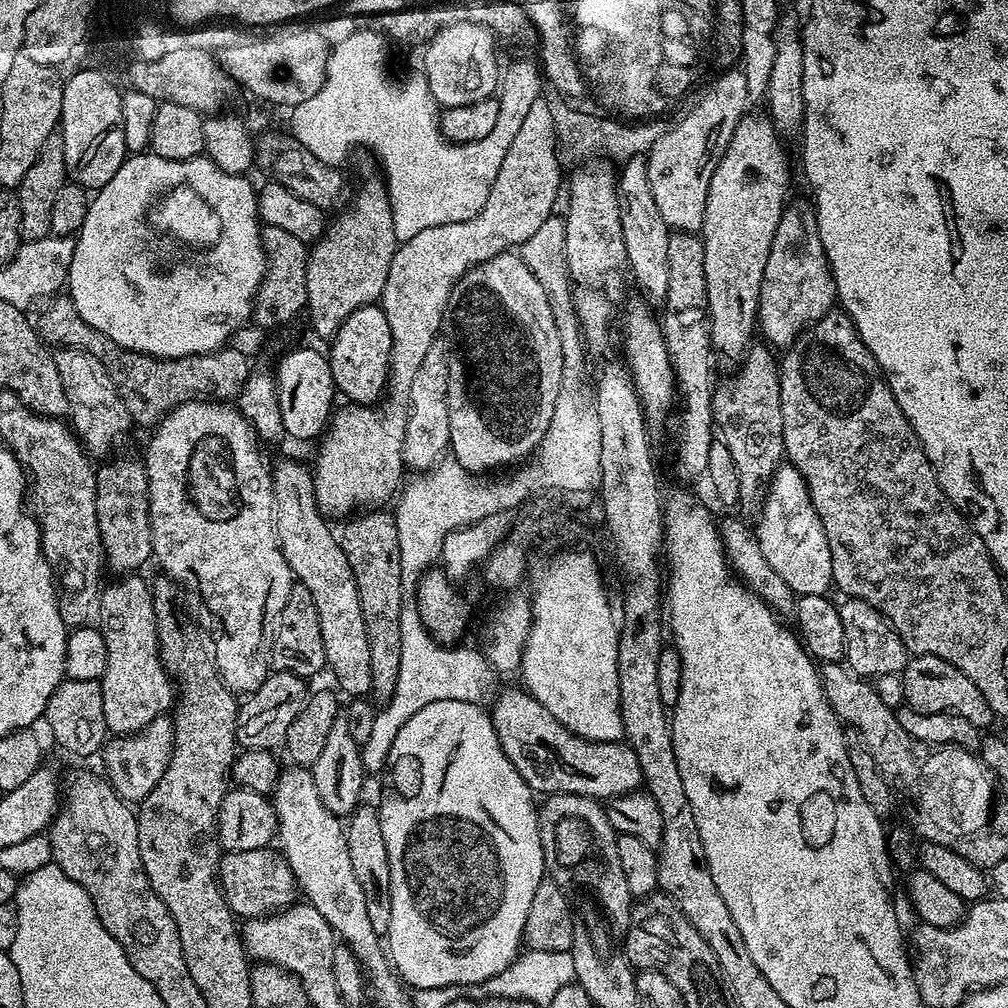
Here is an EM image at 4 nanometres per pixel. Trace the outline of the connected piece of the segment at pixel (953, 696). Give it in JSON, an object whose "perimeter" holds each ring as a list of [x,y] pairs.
{"perimeter":[[[934,654],[925,656],[912,656],[902,673],[905,686],[905,696],[903,703],[912,708],[915,712],[922,714],[942,714],[943,712],[953,712],[958,714],[958,718],[966,718],[976,728],[988,730],[994,721],[994,713],[990,702],[986,702],[982,690],[958,670],[946,658],[938,658]]]}

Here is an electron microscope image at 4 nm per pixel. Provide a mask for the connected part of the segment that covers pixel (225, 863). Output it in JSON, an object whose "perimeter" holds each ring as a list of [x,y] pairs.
{"perimeter":[[[271,847],[224,852],[218,865],[218,879],[230,910],[240,918],[271,916],[273,912],[282,912],[298,896],[296,879],[286,858]]]}

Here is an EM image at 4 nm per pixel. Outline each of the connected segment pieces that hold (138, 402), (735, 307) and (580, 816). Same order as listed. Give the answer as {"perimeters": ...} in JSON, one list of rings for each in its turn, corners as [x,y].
{"perimeters":[[[[67,294],[57,295],[47,301],[44,313],[38,320],[38,331],[41,340],[49,346],[77,348],[89,352],[102,362],[102,366],[110,374],[114,386],[132,412],[133,421],[137,425],[155,426],[179,404],[188,400],[207,398],[221,402],[231,401],[239,397],[242,386],[248,380],[250,358],[246,354],[225,346],[219,352],[207,352],[201,356],[183,356],[173,360],[160,360],[157,356],[147,356],[129,348],[118,346],[106,334],[94,330],[78,314],[72,297]]],[[[745,114],[738,122],[738,126],[714,170],[714,178],[710,178],[710,194],[706,194],[706,214],[698,233],[700,239],[704,241],[704,249],[706,250],[706,294],[708,295],[708,309],[712,319],[712,346],[719,355],[721,352],[726,359],[733,360],[733,362],[739,361],[743,357],[754,340],[752,330],[754,332],[758,326],[762,274],[766,274],[766,258],[770,258],[770,246],[774,242],[774,230],[778,230],[778,222],[782,218],[786,207],[786,199],[784,200],[784,198],[788,194],[788,156],[784,153],[783,142],[780,141],[783,139],[778,135],[775,125],[772,124],[767,115],[752,115]]],[[[554,792],[545,795],[543,800],[538,808],[538,819],[547,879],[561,886],[573,884],[576,888],[585,888],[597,900],[595,903],[611,931],[627,933],[630,927],[628,911],[632,904],[634,908],[634,897],[630,894],[630,886],[626,886],[622,862],[618,862],[618,833],[608,821],[605,805],[573,792]]]]}

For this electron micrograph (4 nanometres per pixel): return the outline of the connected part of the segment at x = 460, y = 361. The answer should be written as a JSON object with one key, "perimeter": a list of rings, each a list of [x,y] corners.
{"perimeter":[[[512,250],[500,252],[494,258],[490,258],[481,264],[476,264],[473,268],[468,269],[467,274],[464,275],[464,277],[461,278],[455,286],[453,286],[451,294],[448,295],[448,305],[444,307],[442,336],[443,339],[448,339],[448,344],[446,343],[446,355],[448,358],[448,389],[446,390],[446,401],[450,420],[449,442],[451,455],[456,458],[462,467],[473,474],[488,474],[484,472],[490,471],[491,468],[504,468],[507,466],[507,464],[514,464],[510,466],[519,465],[521,463],[519,460],[522,459],[523,456],[531,457],[533,453],[535,453],[536,450],[540,447],[540,445],[543,444],[545,436],[551,433],[552,419],[554,418],[554,402],[558,402],[558,390],[562,386],[562,370],[564,369],[564,359],[562,358],[562,342],[558,338],[558,326],[554,326],[554,314],[552,313],[552,307],[548,301],[546,290],[542,290],[542,282],[538,282],[538,278],[530,270],[530,266],[526,262],[522,262],[520,255]]]}

